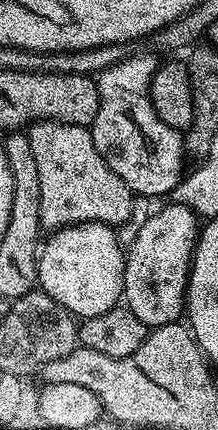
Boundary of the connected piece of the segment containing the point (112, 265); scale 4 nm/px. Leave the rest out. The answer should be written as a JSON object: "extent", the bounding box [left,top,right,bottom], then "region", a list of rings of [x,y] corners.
{"extent":[37,224,126,320],"region":[[[80,224],[51,235],[54,237],[47,244],[45,241],[38,253],[37,287],[47,292],[57,304],[69,310],[71,316],[82,320],[96,318],[96,314],[104,314],[119,307],[124,296],[126,254],[124,244],[118,241],[114,232],[117,231],[109,224]]]}

